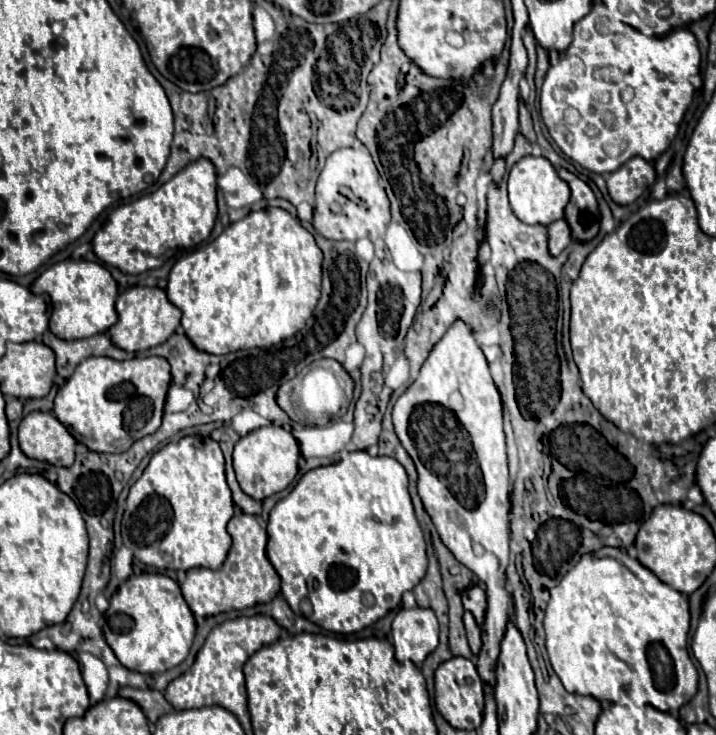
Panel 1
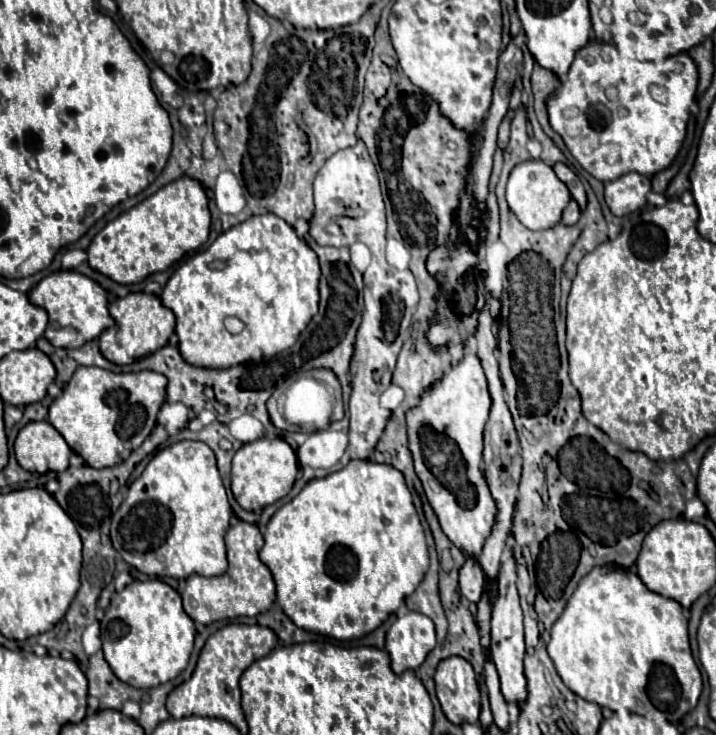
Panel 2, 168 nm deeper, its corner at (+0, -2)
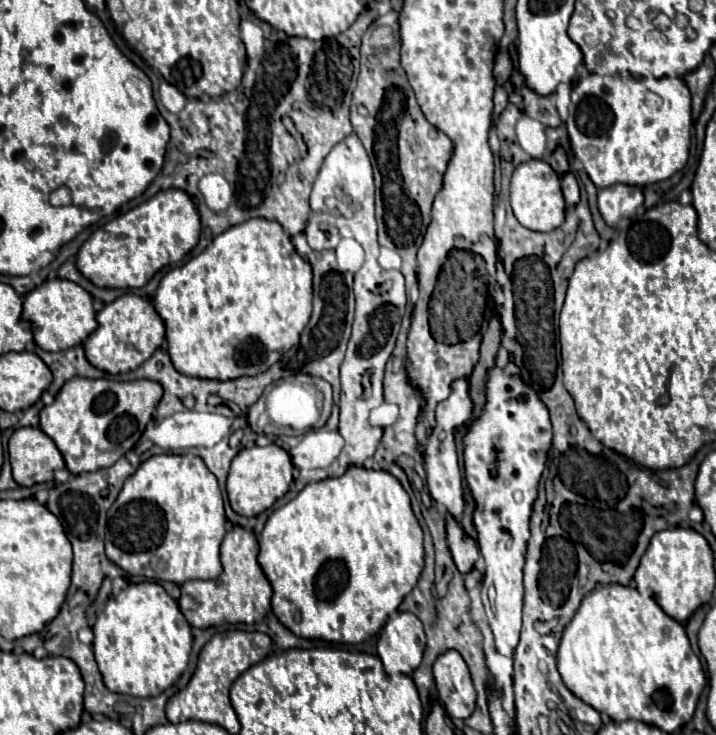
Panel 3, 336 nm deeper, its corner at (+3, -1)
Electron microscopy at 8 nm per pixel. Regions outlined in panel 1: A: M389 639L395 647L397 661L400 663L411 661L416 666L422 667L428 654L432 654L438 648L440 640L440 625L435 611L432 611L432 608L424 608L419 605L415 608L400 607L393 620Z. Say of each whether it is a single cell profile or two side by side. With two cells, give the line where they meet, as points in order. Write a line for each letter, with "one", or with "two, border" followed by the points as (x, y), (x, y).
A: one

